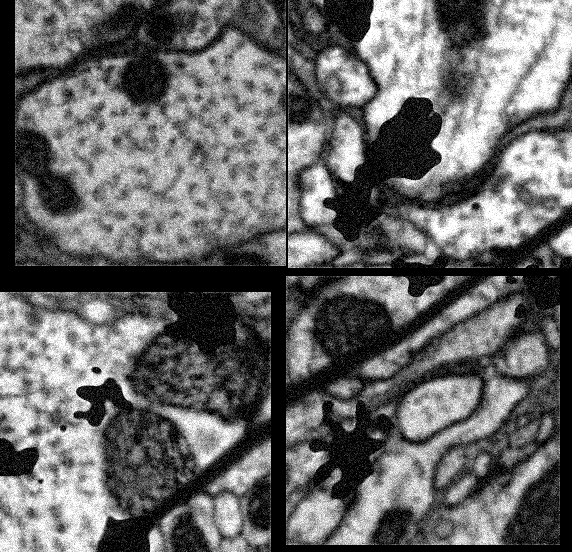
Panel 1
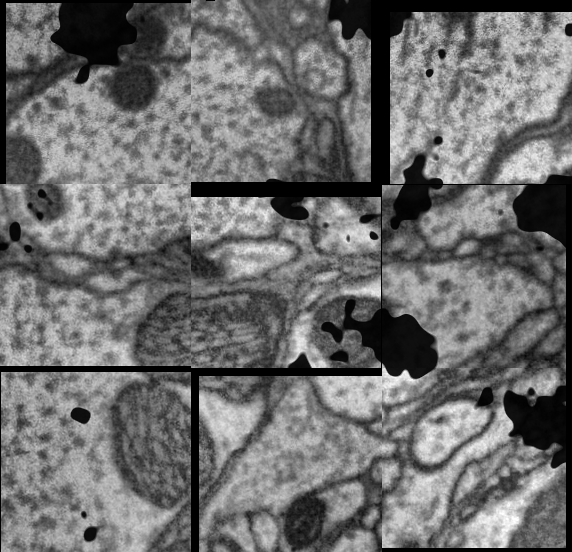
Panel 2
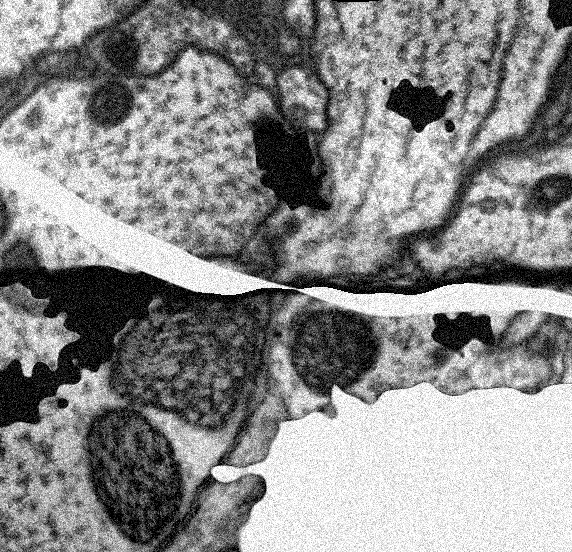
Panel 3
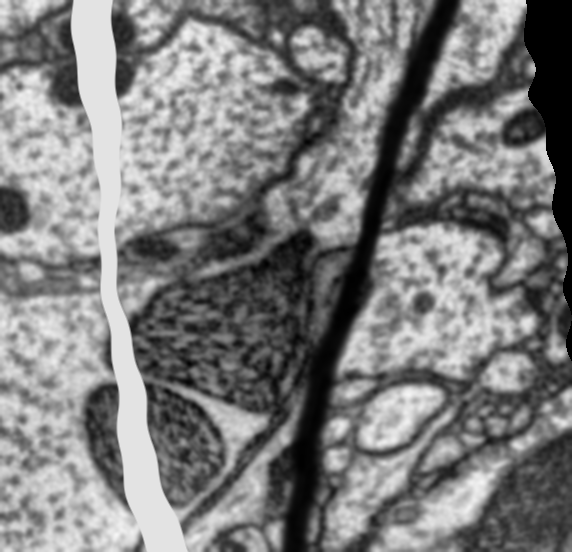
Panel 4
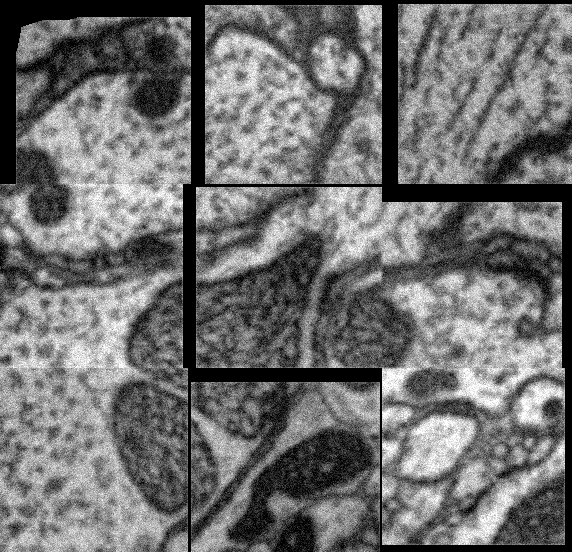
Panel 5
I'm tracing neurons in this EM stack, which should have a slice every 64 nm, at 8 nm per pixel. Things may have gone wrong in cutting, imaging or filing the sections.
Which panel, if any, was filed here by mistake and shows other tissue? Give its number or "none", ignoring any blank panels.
none

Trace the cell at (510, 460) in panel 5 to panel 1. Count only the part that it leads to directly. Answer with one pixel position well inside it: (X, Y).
(523, 436)

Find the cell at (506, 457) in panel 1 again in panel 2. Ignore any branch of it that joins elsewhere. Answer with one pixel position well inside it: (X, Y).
(519, 467)

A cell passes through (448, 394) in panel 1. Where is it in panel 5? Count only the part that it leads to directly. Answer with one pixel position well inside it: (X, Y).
(437, 445)

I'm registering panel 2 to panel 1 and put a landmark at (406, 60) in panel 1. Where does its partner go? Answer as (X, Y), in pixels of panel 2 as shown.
(405, 69)

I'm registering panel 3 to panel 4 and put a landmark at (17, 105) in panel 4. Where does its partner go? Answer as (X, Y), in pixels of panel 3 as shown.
(54, 121)

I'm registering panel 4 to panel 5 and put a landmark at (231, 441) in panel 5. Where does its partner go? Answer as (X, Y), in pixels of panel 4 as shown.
(243, 423)

